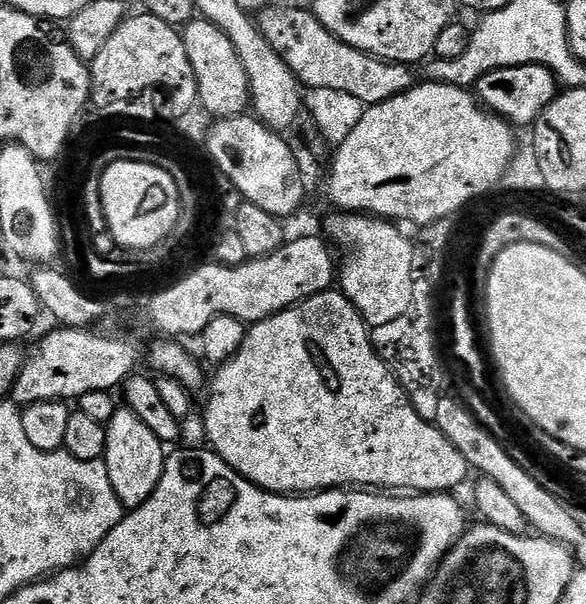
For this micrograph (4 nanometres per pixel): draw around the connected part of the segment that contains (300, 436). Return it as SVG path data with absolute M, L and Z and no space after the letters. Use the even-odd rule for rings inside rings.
M329 291L327 293L319 293L314 295L310 299L306 299L302 303L298 303L294 307L290 307L286 311L282 311L278 315L273 317L268 317L264 321L255 322L247 330L244 337L244 342L242 347L234 356L229 359L229 361L224 362L223 365L219 366L215 370L216 378L211 378L210 388L207 390L208 402L204 405L204 433L208 436L207 444L219 455L222 460L224 460L227 465L229 465L235 473L241 473L241 475L248 481L252 481L258 486L259 489L267 489L269 493L278 493L281 495L307 495L309 493L319 493L326 489L343 489L345 487L373 487L372 485L377 485L377 490L380 491L411 491L416 495L440 495L445 491L456 491L460 484L467 479L468 473L470 474L470 466L466 458L464 458L454 447L454 443L450 441L442 433L440 429L436 427L435 424L427 422L426 419L422 419L421 415L411 405L411 399L409 399L408 394L405 393L403 386L400 385L399 379L392 373L386 362L384 362L375 351L375 347L372 345L370 329L368 325L365 324L363 318L360 317L359 311L347 300L344 294L340 291Z

